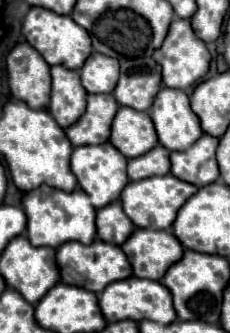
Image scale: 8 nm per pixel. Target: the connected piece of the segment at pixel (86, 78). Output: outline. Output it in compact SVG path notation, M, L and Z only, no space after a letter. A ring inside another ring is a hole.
M92 52L80 68L80 80L86 92L112 92L118 82L118 60Z

